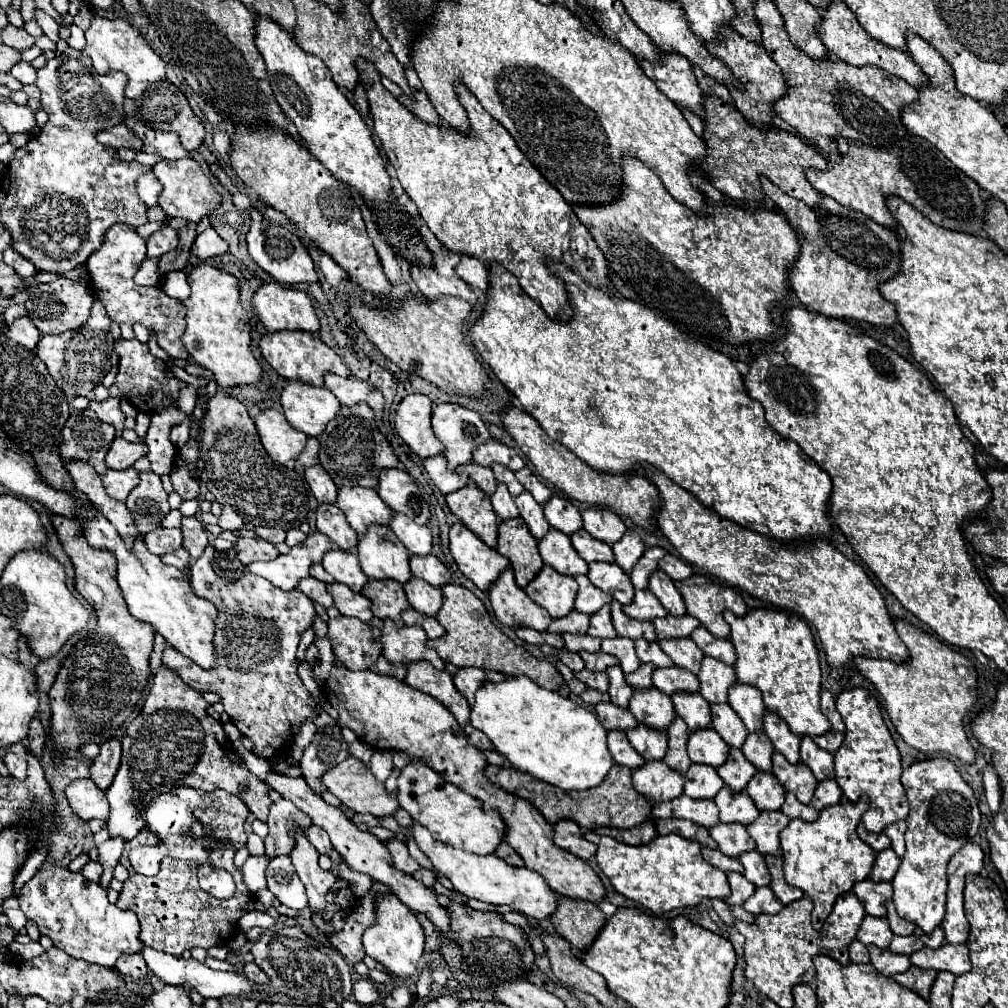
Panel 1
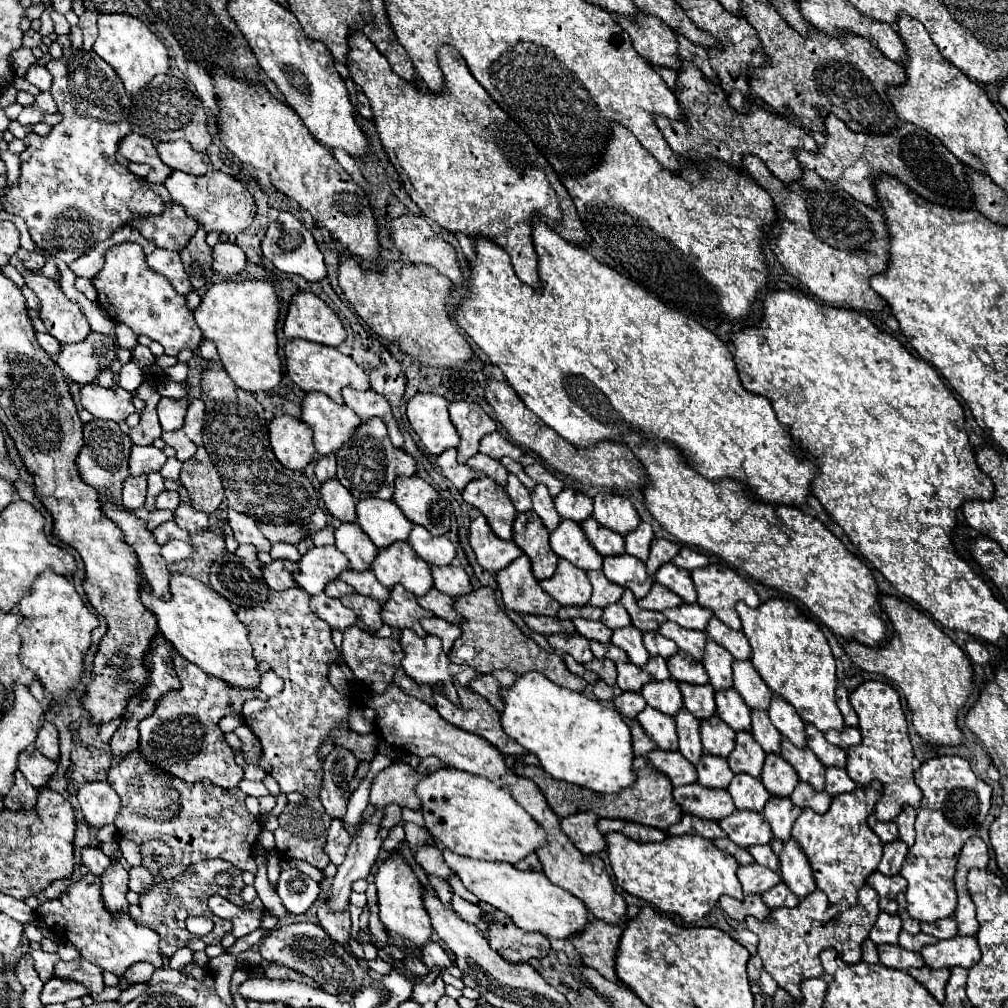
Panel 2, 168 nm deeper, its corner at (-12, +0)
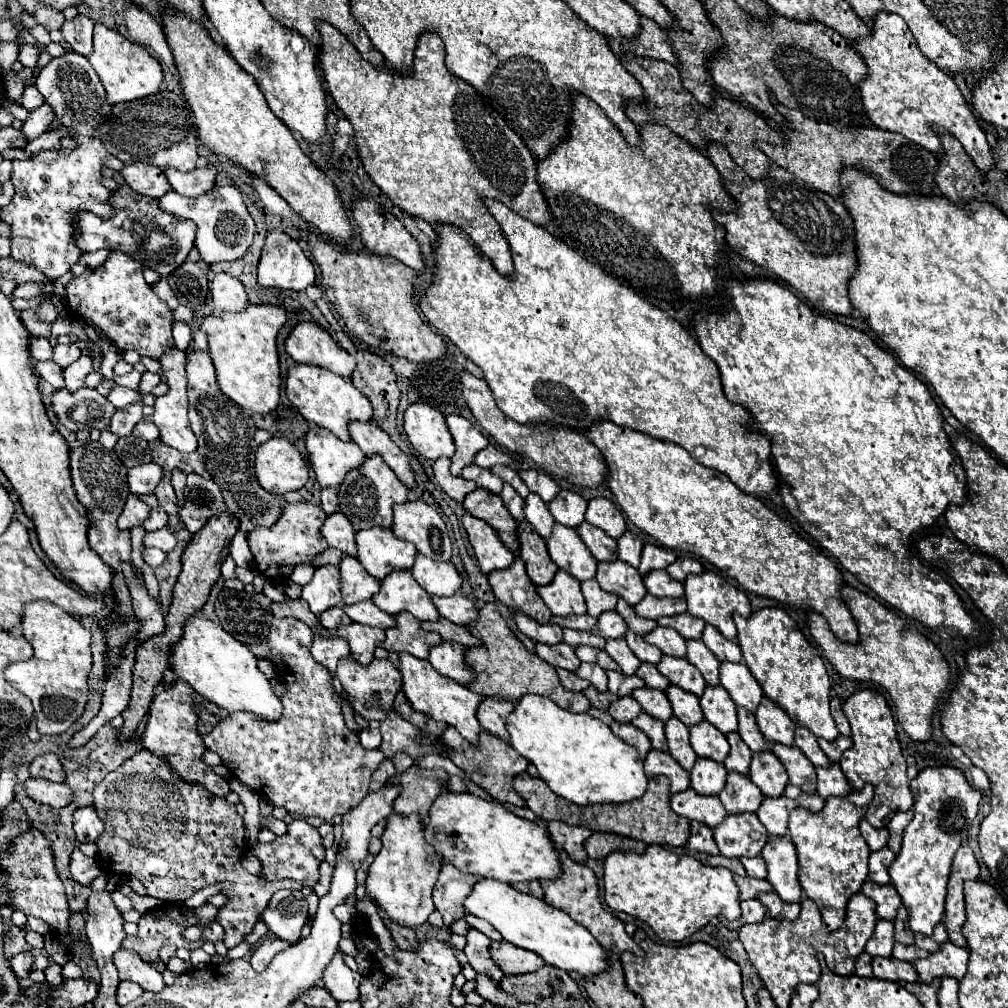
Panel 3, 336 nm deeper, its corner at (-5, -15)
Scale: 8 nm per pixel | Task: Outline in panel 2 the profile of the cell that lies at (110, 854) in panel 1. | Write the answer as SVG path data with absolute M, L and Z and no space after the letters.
M112 863L100 877L102 899L112 911L128 911L126 891L128 891L128 871L120 863Z

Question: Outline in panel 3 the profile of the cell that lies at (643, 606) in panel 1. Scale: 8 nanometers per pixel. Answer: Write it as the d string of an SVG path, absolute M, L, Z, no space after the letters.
M647 594L637 606L635 606L635 612L639 616L645 616L645 618L661 618L661 616L675 616L675 614L681 614L687 610L687 602L685 598L655 598L651 594Z

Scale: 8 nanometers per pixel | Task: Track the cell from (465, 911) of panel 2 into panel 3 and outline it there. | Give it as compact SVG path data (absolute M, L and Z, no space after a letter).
M471 928L467 932L465 956L467 956L469 964L473 966L475 972L483 972L485 976L491 976L491 980L495 984L499 984L505 974L499 970L497 964L493 964L493 960L489 956L489 946L491 946L491 940L483 932L479 932L475 928Z

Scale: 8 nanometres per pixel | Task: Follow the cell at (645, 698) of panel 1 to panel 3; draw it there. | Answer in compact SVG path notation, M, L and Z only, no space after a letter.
M637 688L637 690L633 692L633 698L641 704L641 708L643 708L647 714L659 718L661 722L667 722L667 720L673 716L671 704L669 704L669 700L667 700L667 696L665 696L663 690Z

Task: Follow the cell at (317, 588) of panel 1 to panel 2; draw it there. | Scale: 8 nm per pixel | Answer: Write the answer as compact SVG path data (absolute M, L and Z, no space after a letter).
M326 593L312 595L310 607L314 609L314 613L316 613L318 617L322 617L322 619L324 619L328 625L332 625L334 629L344 631L346 627L350 627L350 625L356 623L356 615L352 613L352 609L344 607L344 605L340 603L340 599L328 597Z

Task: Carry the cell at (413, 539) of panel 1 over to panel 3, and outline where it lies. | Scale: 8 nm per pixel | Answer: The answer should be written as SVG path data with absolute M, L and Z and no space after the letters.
M417 554L411 574L431 596L453 596L463 582L451 562L435 562L423 554Z

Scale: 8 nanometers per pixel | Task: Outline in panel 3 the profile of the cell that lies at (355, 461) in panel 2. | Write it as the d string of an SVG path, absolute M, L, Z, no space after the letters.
M379 456L367 458L363 468L357 468L355 472L347 474L347 480L337 488L339 496L339 512L347 516L347 520L353 524L353 528L359 532L363 528L391 528L393 524L393 504L407 502L409 490L399 484L399 478L379 460Z

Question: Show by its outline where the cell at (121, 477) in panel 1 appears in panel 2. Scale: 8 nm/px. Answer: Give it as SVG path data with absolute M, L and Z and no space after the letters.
M146 475L140 477L126 477L124 489L122 489L122 503L126 509L138 509L144 507L146 501Z

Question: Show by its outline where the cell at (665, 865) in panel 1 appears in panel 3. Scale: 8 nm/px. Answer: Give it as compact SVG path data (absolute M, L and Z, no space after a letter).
M653 844L643 854L615 852L605 858L605 902L615 912L625 912L651 926L665 942L679 942L703 928L713 916L725 914L727 920L741 916L739 888L727 868L711 868L699 860L675 854L665 846Z

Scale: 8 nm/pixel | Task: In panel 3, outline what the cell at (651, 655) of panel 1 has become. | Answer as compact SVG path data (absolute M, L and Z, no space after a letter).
M627 630L625 634L625 640L629 644L629 648L633 650L633 654L641 660L641 662L651 662L651 664L657 664L661 660L661 650L655 648L653 644L647 644L639 634L635 634L633 630Z

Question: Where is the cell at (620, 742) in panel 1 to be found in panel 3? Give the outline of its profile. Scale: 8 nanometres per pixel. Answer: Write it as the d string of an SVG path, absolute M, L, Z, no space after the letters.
M611 722L611 730L619 736L619 738L623 738L623 740L627 740L627 744L633 744L637 750L639 750L639 756L641 756L641 760L647 756L647 752L651 750L651 740L639 730L639 728L635 728L633 724L623 724L623 722Z

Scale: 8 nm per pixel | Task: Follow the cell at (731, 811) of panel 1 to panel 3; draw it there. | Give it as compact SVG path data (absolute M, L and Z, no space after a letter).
M729 772L725 788L719 792L719 798L729 814L741 814L741 812L757 812L763 794L751 782L749 776L743 776L739 772Z

